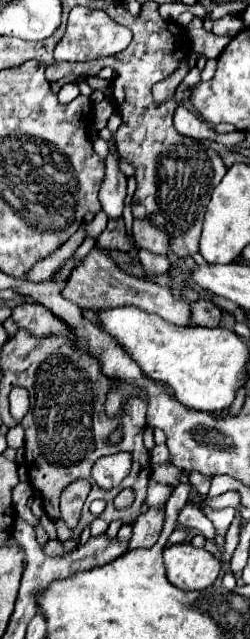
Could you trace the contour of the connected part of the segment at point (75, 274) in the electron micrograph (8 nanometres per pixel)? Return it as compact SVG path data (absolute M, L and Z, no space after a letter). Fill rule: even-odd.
M96 248L95 255L94 253L88 255L80 265L76 265L72 269L68 283L64 287L64 297L72 299L72 303L76 303L78 307L86 307L86 309L134 305L134 307L140 307L148 313L156 313L174 325L188 325L188 317L190 317L188 303L174 299L166 287L160 287L156 283L150 283L140 277L124 273L112 257Z

